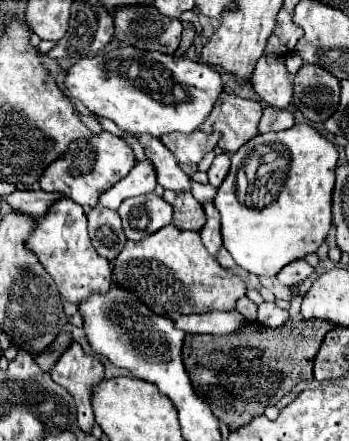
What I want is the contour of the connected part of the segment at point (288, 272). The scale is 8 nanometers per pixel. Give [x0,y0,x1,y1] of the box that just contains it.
[276,259,314,285]

